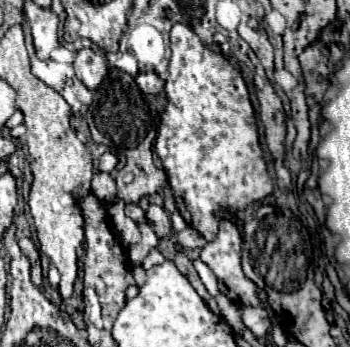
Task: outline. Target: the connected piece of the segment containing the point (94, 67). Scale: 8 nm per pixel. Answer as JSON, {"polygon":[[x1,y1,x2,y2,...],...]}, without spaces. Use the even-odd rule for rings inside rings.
{"polygon":[[80,50,76,52,74,70,78,80,82,80,88,90,98,90,100,84,106,80,110,66,106,64,106,58,102,54,96,54,92,50]]}

